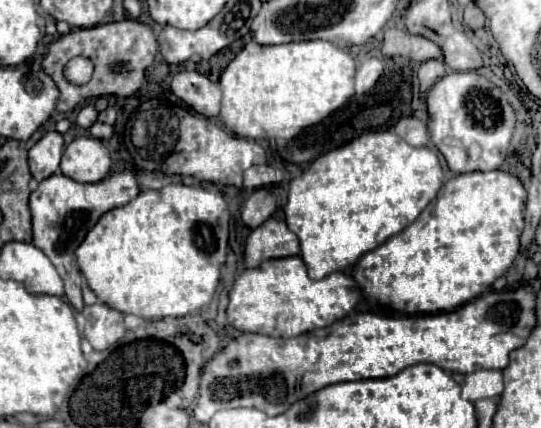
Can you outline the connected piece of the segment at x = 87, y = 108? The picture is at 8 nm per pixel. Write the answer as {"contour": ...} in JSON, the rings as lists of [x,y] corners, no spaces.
{"contour":[[[84,105],[82,109],[80,109],[80,113],[78,113],[78,119],[76,119],[76,123],[80,125],[80,127],[92,127],[92,123],[96,121],[96,117],[98,117],[98,111],[92,107],[92,105]]]}

